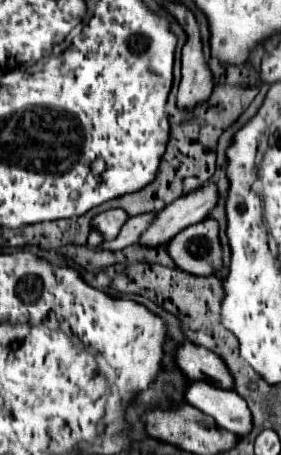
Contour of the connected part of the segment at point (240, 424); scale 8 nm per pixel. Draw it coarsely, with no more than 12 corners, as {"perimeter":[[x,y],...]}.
{"perimeter":[[189,382],[187,404],[215,418],[219,428],[251,432],[247,402],[233,390]]}

